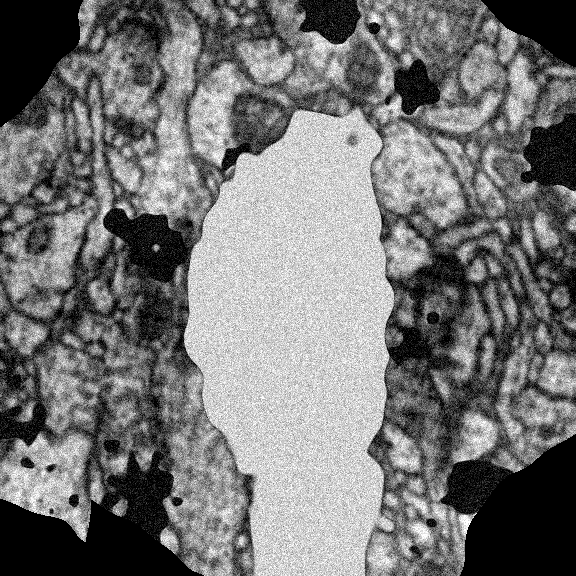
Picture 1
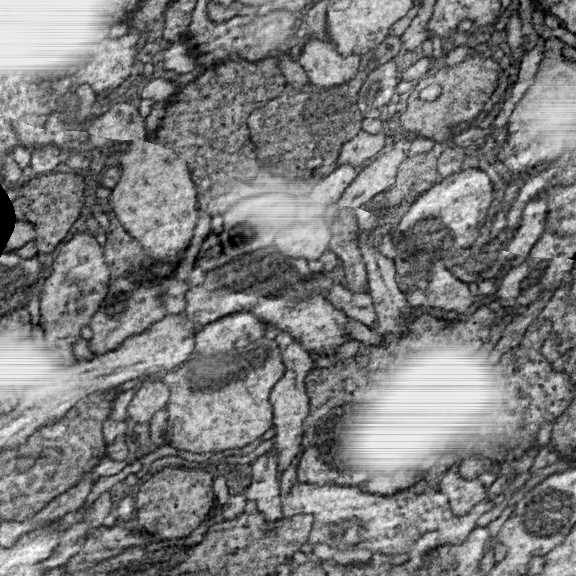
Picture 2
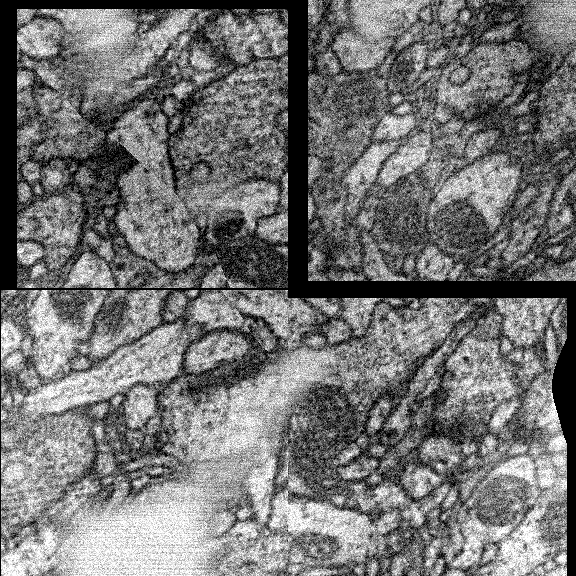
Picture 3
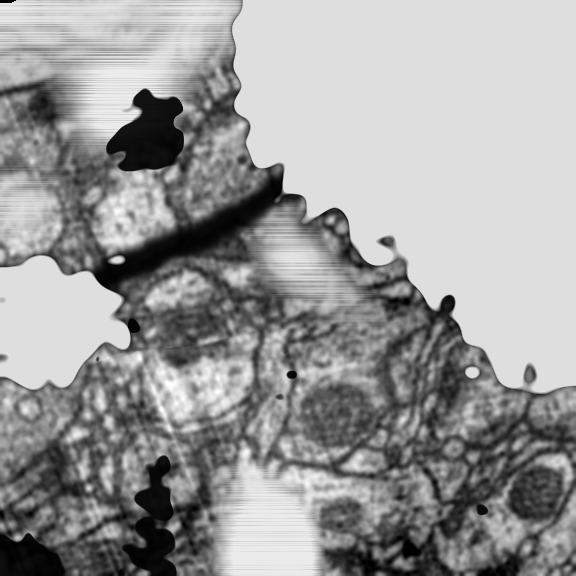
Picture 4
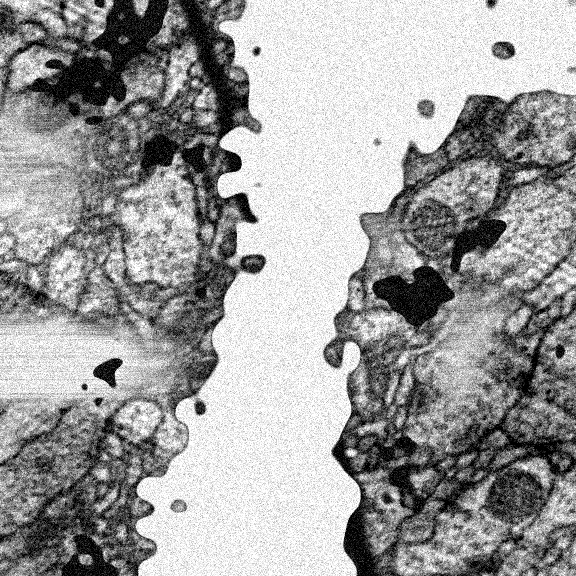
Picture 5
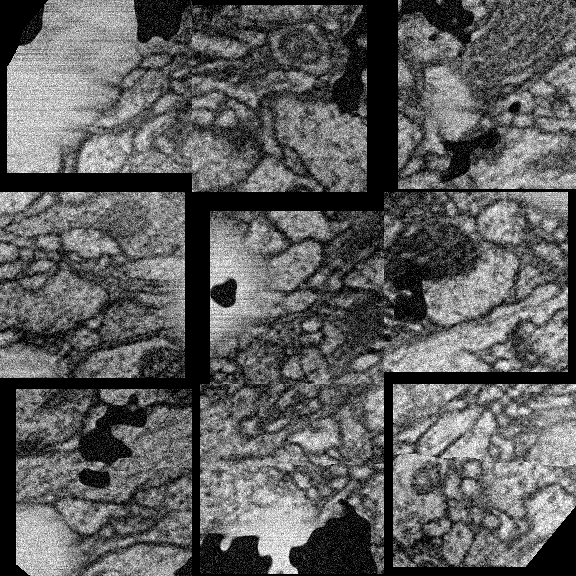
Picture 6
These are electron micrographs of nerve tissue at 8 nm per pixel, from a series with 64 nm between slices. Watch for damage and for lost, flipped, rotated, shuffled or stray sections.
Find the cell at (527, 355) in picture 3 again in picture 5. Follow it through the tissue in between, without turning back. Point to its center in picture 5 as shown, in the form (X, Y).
(544, 319)

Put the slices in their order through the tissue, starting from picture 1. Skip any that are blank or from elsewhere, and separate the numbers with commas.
1, 6, 5, 4, 2, 3

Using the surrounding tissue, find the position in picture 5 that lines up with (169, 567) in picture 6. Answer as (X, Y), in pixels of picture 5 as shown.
(553, 364)

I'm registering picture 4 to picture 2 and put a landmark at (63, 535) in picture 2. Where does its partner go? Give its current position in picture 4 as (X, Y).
(45, 504)

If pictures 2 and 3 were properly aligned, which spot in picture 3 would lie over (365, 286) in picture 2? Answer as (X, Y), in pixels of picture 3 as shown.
(350, 257)

